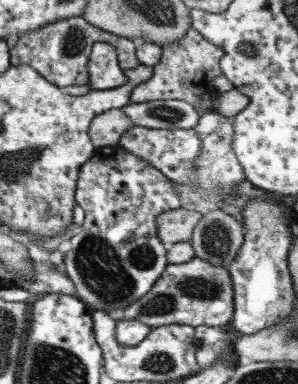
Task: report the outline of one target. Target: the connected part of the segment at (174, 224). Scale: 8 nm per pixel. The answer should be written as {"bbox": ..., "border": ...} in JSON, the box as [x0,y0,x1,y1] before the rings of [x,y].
{"bbox":[157,207,202,247],"border":[[[183,207],[163,212],[157,216],[158,236],[167,247],[177,242],[190,241],[194,228],[202,217],[202,212],[190,211]]]}

